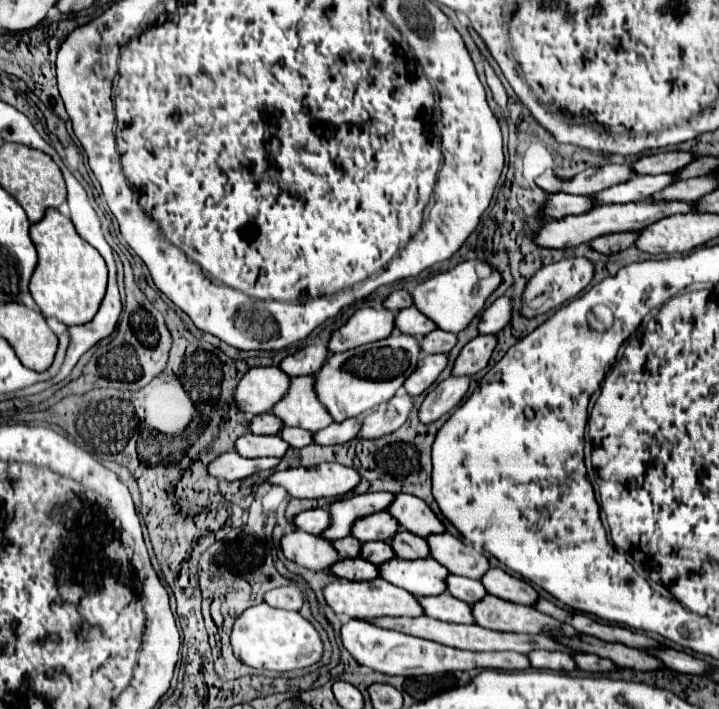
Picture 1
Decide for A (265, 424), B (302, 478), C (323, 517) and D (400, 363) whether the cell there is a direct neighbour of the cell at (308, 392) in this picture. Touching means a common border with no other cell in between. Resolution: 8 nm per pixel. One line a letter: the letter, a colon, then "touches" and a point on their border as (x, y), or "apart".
A: touches (279, 417)
B: apart
C: apart
D: touches (321, 401)

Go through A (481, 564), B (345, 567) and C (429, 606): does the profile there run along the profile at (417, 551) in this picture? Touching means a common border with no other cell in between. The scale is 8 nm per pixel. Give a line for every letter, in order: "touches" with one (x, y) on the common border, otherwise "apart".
A: touches (428, 546)
B: apart
C: apart

